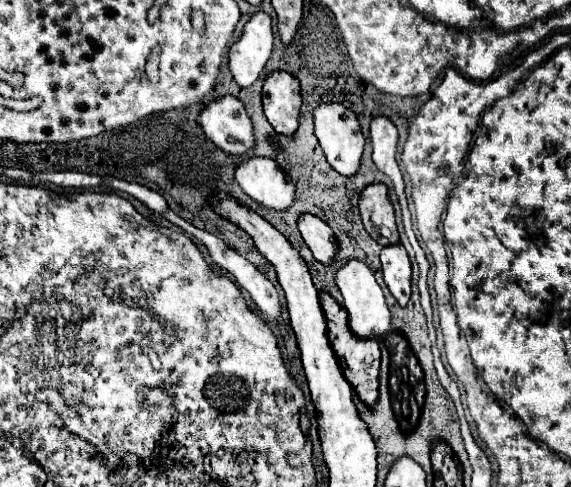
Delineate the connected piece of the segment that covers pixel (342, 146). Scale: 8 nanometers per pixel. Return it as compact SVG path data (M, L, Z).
M322 102L320 106L316 106L316 110L312 114L314 114L314 134L320 142L320 148L324 150L328 164L338 174L352 176L360 166L360 158L362 158L362 150L364 150L364 136L360 132L356 114L352 110L348 110L346 106L334 104L334 102Z

